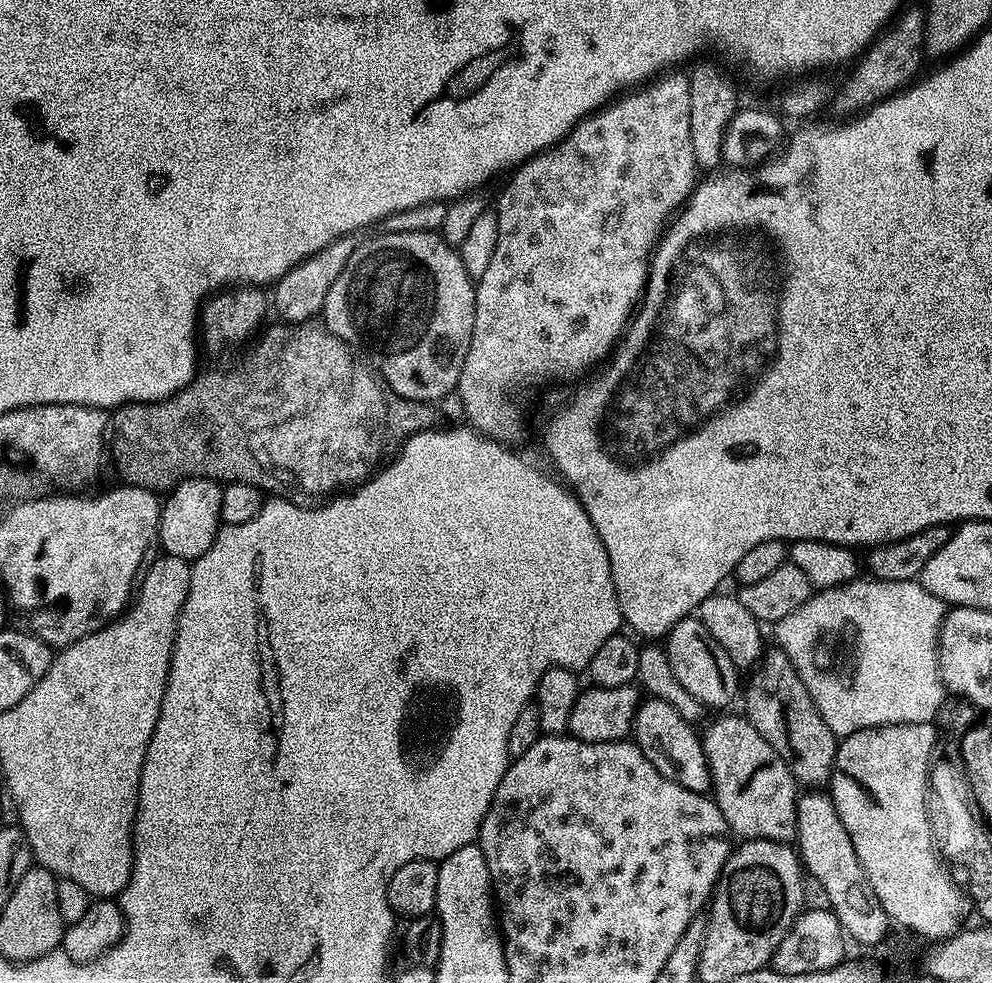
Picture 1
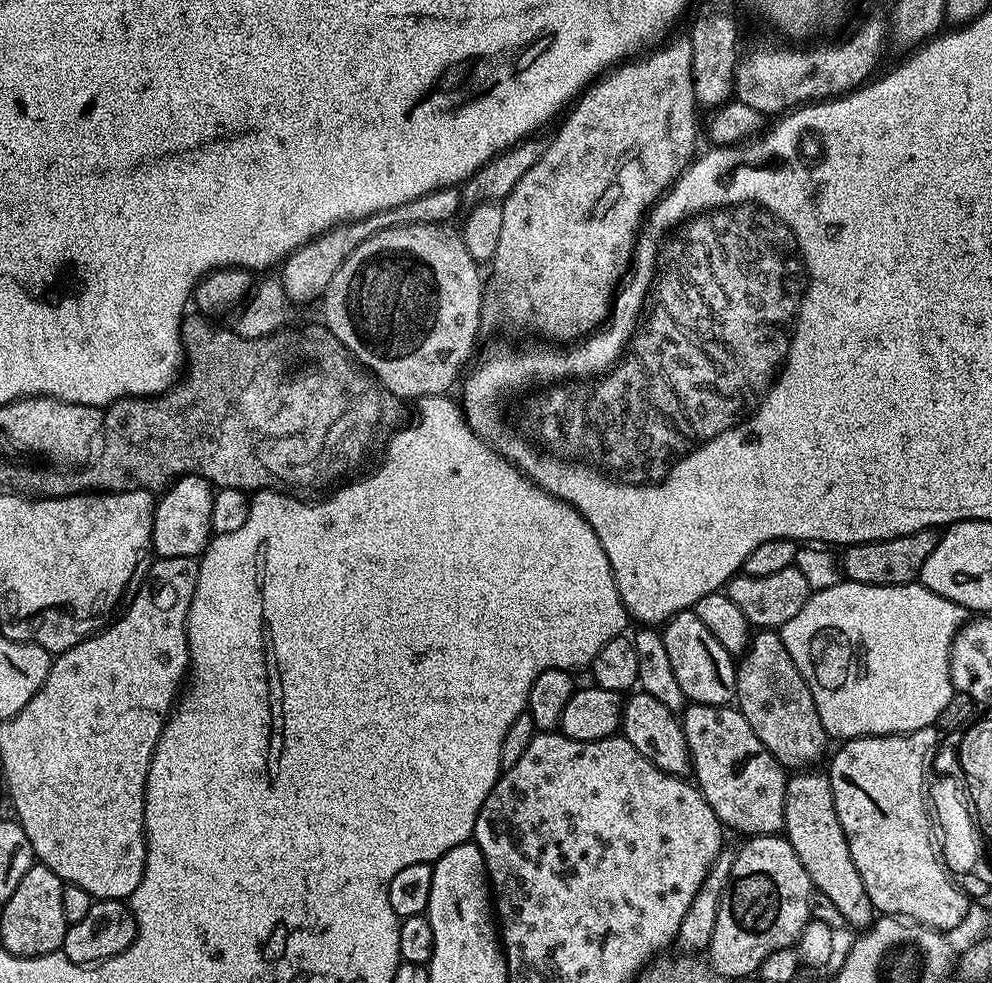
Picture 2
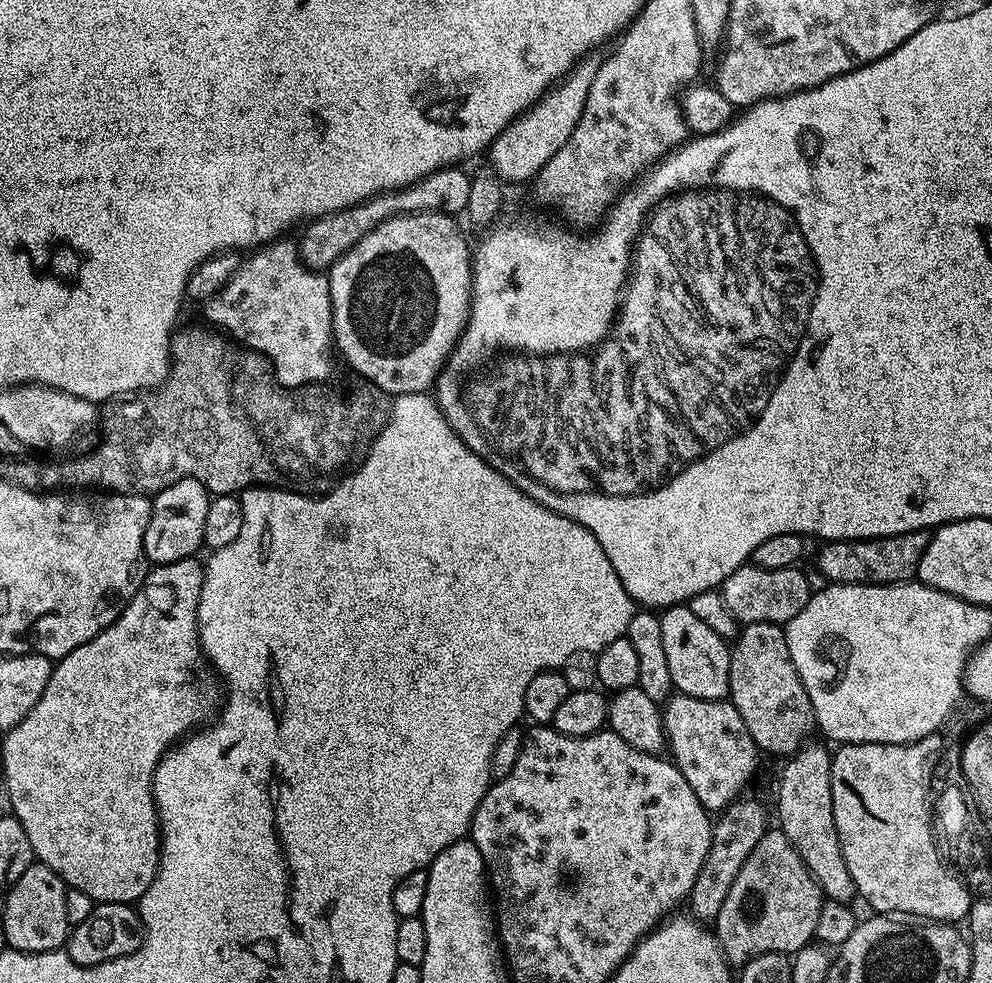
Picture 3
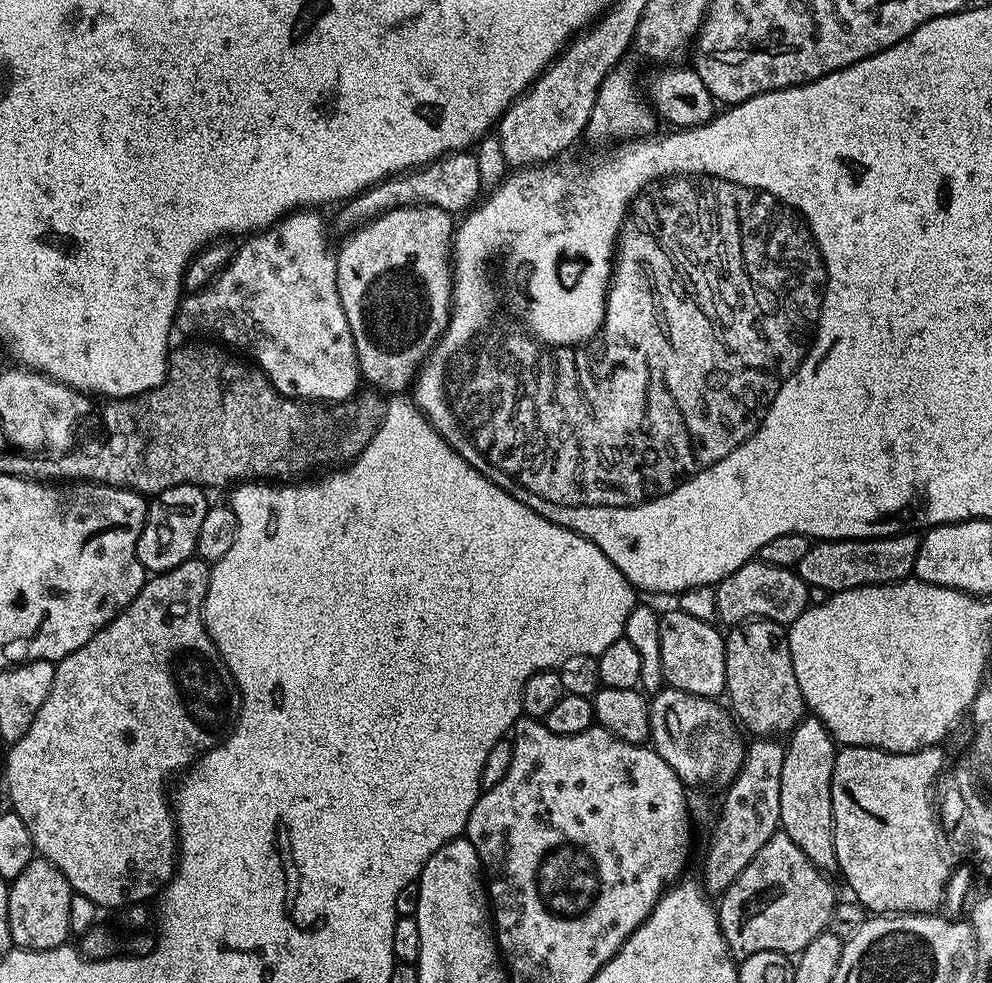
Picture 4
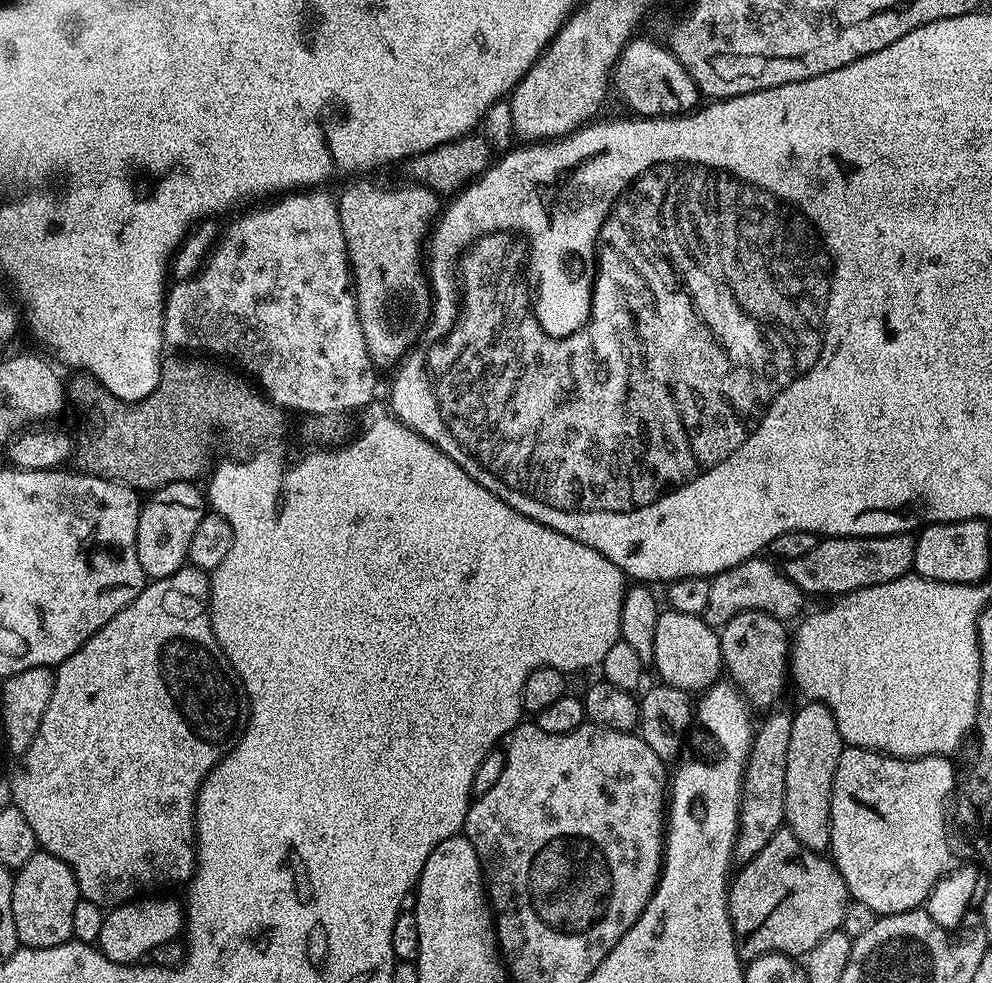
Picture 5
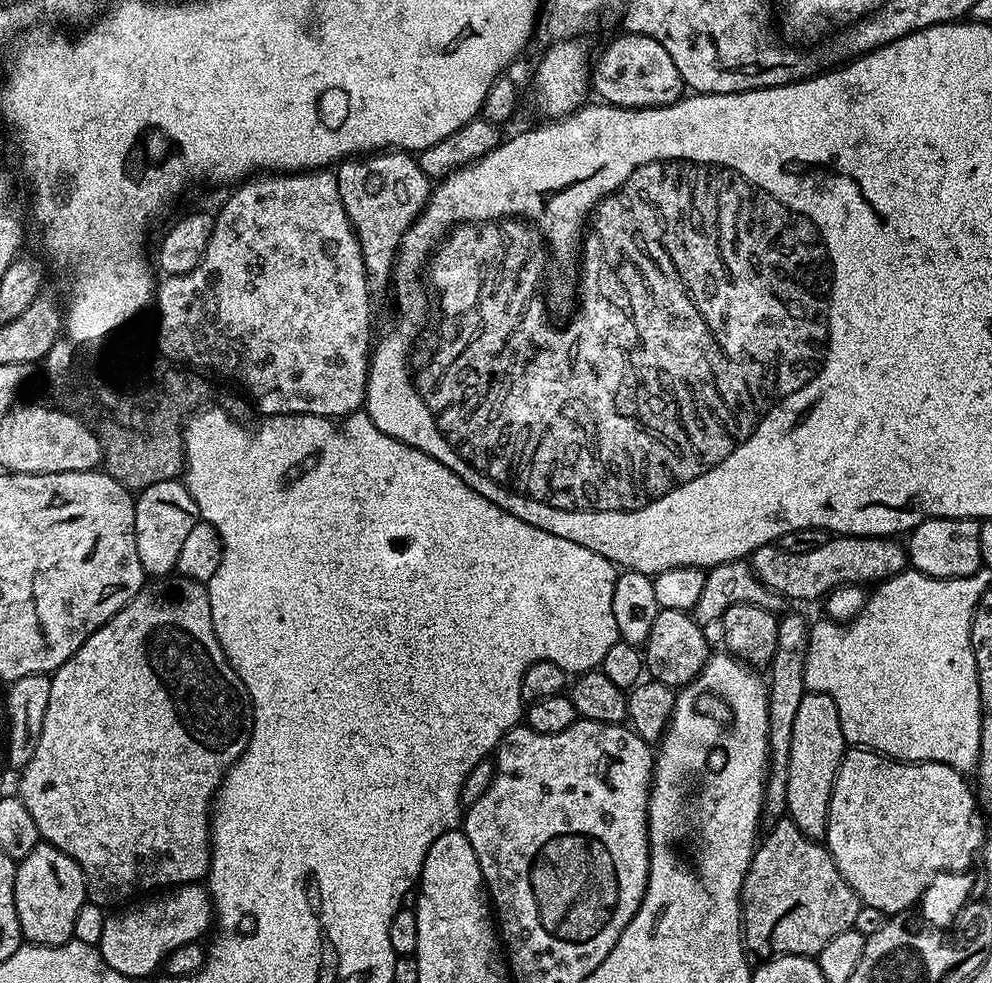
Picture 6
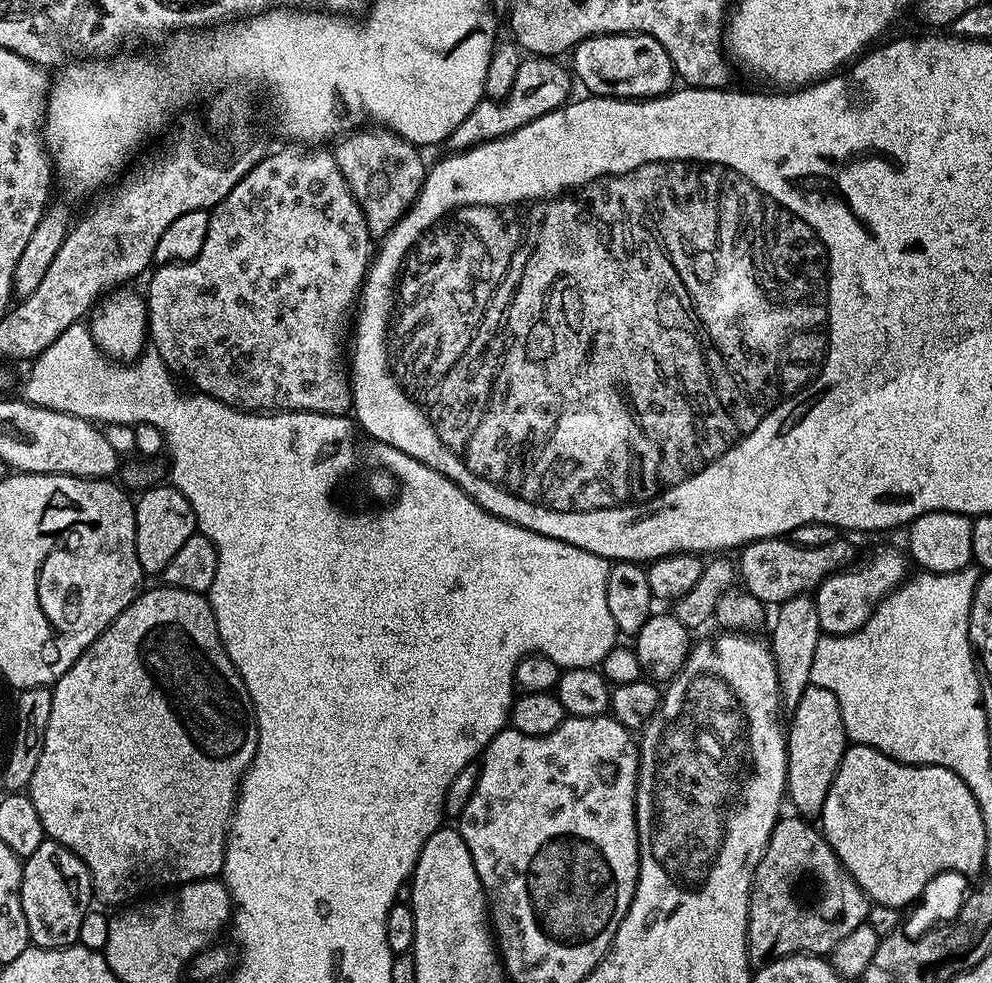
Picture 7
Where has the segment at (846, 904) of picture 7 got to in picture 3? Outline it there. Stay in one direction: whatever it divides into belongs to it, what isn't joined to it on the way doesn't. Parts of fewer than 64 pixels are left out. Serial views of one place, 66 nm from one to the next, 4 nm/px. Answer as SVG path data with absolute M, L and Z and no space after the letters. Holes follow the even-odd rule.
M779 830L765 832L758 846L754 846L750 858L746 858L742 870L738 870L738 878L734 878L734 886L730 886L730 894L726 894L726 902L722 902L722 910L718 910L718 918L714 922L714 935L720 942L724 959L729 965L743 966L762 954L795 954L815 937L818 914L824 901L820 888L808 873L800 855L793 850L786 834Z

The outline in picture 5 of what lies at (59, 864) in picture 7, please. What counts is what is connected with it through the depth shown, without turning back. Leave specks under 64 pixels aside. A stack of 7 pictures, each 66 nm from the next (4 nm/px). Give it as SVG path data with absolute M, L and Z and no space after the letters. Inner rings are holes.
M38 850L12 877L14 930L26 948L53 948L72 940L74 906L82 899L74 870L54 854Z

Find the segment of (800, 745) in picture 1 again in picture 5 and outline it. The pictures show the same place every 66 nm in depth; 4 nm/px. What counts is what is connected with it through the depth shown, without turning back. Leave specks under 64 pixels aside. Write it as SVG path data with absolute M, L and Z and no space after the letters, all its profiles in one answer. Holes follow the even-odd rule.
M743 612L734 614L719 629L724 668L753 709L775 709L784 696L784 687L790 684L790 632L784 628L785 621L765 612Z

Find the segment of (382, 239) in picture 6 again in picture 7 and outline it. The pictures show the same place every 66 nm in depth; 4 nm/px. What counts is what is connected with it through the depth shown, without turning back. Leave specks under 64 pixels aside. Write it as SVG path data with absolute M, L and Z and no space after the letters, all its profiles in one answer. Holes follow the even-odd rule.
M360 126L341 135L331 149L332 157L348 180L354 198L364 211L366 226L373 237L383 237L407 213L424 187L426 163L420 157L421 149L383 126Z

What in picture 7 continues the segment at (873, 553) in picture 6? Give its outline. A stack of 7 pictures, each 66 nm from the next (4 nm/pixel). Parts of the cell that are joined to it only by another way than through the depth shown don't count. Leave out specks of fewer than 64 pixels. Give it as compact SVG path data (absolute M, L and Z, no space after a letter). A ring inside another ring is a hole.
M771 536L745 544L739 549L738 556L739 583L744 591L754 594L754 598L758 598L765 606L775 606L795 596L811 593L820 587L825 578L854 560L852 548L844 538L826 542L826 546L803 548L793 544L791 539Z

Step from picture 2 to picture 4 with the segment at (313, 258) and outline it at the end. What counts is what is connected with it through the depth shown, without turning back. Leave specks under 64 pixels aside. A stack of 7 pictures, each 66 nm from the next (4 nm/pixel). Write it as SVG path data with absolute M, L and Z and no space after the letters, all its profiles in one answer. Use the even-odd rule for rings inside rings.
M468 150L448 152L429 164L422 164L419 168L409 168L407 172L397 172L395 176L379 180L365 192L359 192L351 200L343 201L335 209L336 224L340 228L352 230L390 210L405 208L411 204L430 204L453 214L463 214L477 203L481 192L478 158L475 154Z

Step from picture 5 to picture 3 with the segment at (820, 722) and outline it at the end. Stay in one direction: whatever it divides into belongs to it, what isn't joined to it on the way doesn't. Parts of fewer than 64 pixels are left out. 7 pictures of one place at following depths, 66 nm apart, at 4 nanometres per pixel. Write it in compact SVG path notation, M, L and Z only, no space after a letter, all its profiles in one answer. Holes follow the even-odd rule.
M805 743L803 748L783 761L780 785L776 788L776 812L780 815L779 831L786 834L794 851L800 855L827 899L852 904L858 893L850 870L846 870L846 858L842 858L842 846L838 842L838 830L834 826L834 806L830 790L832 752L820 744Z

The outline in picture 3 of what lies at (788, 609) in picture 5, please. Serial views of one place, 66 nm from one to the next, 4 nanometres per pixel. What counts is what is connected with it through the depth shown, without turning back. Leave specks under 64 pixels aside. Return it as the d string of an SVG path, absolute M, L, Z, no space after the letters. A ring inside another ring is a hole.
M754 563L743 564L730 578L726 578L718 591L724 599L726 610L734 614L734 618L741 625L754 622L770 622L781 626L788 624L794 614L802 611L808 599L812 597L814 589L808 585L807 575L799 567L786 570L766 570Z

